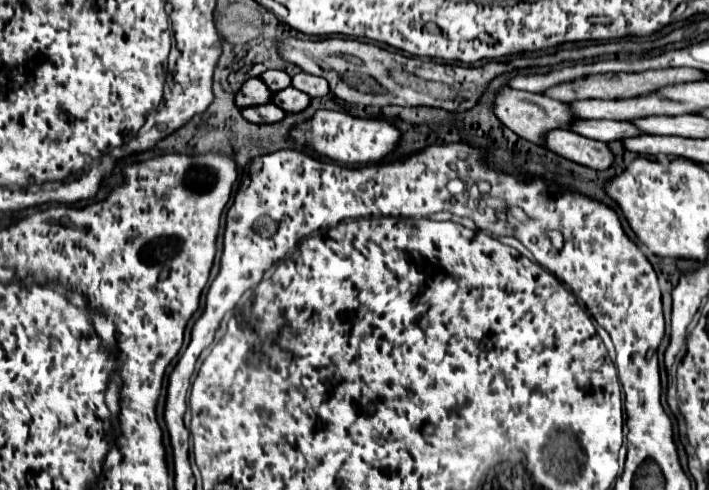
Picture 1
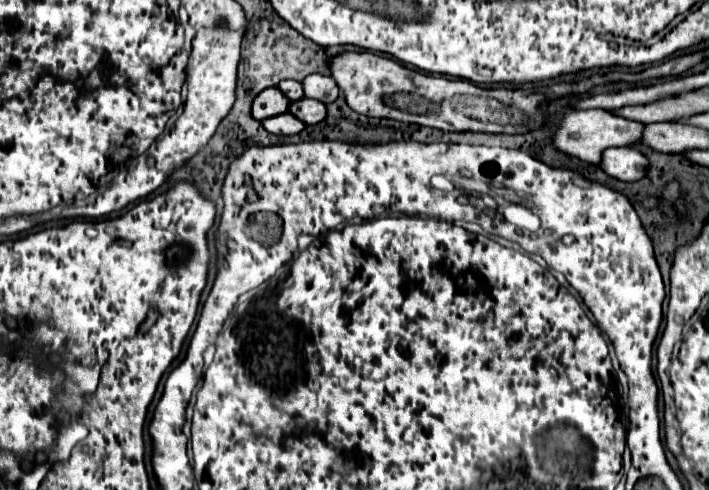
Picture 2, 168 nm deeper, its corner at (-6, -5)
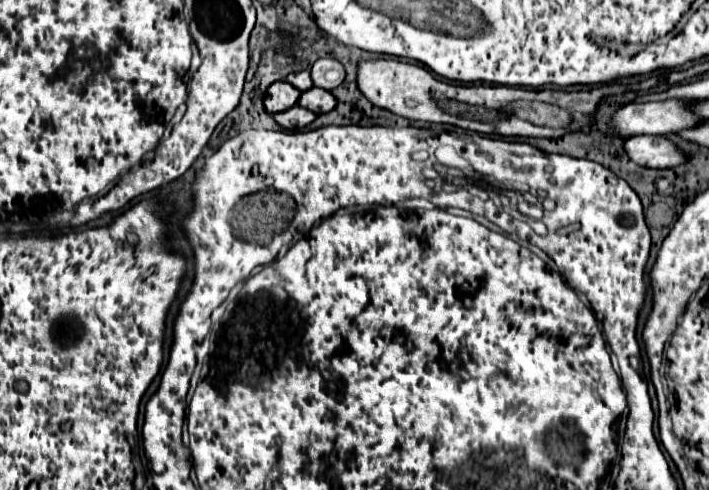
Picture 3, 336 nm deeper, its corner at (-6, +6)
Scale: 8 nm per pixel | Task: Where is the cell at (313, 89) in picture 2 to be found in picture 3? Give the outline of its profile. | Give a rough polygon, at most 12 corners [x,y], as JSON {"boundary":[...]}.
{"boundary":[[334,57],[312,65],[314,85],[336,87],[346,77],[344,65]]}

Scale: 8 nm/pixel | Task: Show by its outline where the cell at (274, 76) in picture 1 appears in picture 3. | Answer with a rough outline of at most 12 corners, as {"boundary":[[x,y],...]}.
{"boundary":[[310,71],[290,73],[290,85],[300,91],[312,87]]}

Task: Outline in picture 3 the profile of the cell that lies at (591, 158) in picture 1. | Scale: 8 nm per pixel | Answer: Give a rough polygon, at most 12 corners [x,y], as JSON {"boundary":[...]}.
{"boundary":[[662,135],[630,137],[624,149],[642,167],[674,167],[688,155]]}

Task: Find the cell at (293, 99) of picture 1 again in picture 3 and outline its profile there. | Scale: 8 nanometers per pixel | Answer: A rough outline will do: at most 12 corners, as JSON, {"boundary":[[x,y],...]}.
{"boundary":[[312,87],[300,95],[298,105],[316,115],[336,107],[330,91]]}

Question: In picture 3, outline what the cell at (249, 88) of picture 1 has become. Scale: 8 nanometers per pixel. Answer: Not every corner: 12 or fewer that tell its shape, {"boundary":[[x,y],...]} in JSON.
{"boundary":[[286,81],[268,87],[266,111],[282,113],[298,103],[300,91]]}

